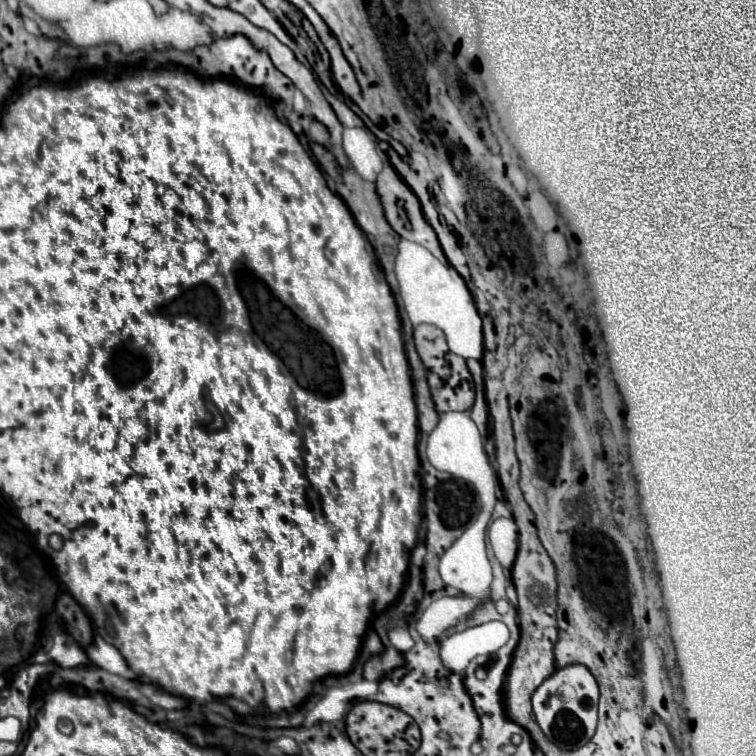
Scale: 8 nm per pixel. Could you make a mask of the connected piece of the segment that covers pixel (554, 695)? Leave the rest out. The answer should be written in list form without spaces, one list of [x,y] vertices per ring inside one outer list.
[[[565,666],[555,670],[533,694],[533,714],[543,734],[561,750],[581,748],[591,740],[597,728],[599,688],[585,666]]]

